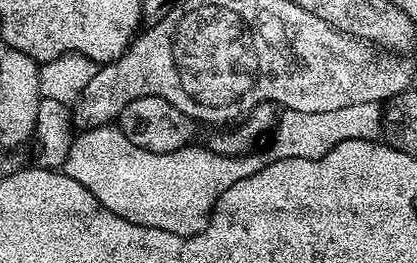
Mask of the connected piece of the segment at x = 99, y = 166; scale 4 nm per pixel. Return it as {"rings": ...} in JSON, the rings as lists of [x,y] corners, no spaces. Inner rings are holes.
{"rings":[[[364,102],[360,106],[343,106],[340,110],[324,110],[320,114],[304,114],[300,110],[292,110],[291,108],[285,109],[279,115],[278,121],[274,124],[274,131],[269,137],[270,145],[261,152],[255,150],[247,152],[245,156],[225,156],[224,154],[216,154],[210,148],[205,146],[187,146],[169,152],[168,154],[156,154],[148,150],[140,150],[140,146],[132,146],[132,142],[128,142],[128,138],[122,133],[122,129],[117,126],[103,126],[101,128],[87,128],[79,131],[74,137],[72,142],[72,150],[68,150],[68,158],[64,165],[64,171],[68,178],[76,178],[76,182],[80,182],[80,186],[84,186],[84,190],[88,190],[94,197],[100,201],[108,210],[112,210],[112,214],[116,214],[120,218],[124,218],[128,222],[136,222],[140,226],[148,226],[156,230],[168,230],[172,234],[180,234],[181,236],[195,236],[200,234],[208,226],[210,221],[210,214],[214,210],[214,203],[220,198],[220,194],[224,194],[224,190],[228,190],[228,186],[232,186],[236,182],[240,182],[240,178],[248,178],[252,174],[256,174],[264,166],[268,166],[277,160],[284,158],[320,158],[324,154],[328,154],[330,148],[334,148],[340,142],[348,142],[349,140],[374,140],[382,131],[382,104],[373,104],[372,102]]]}

